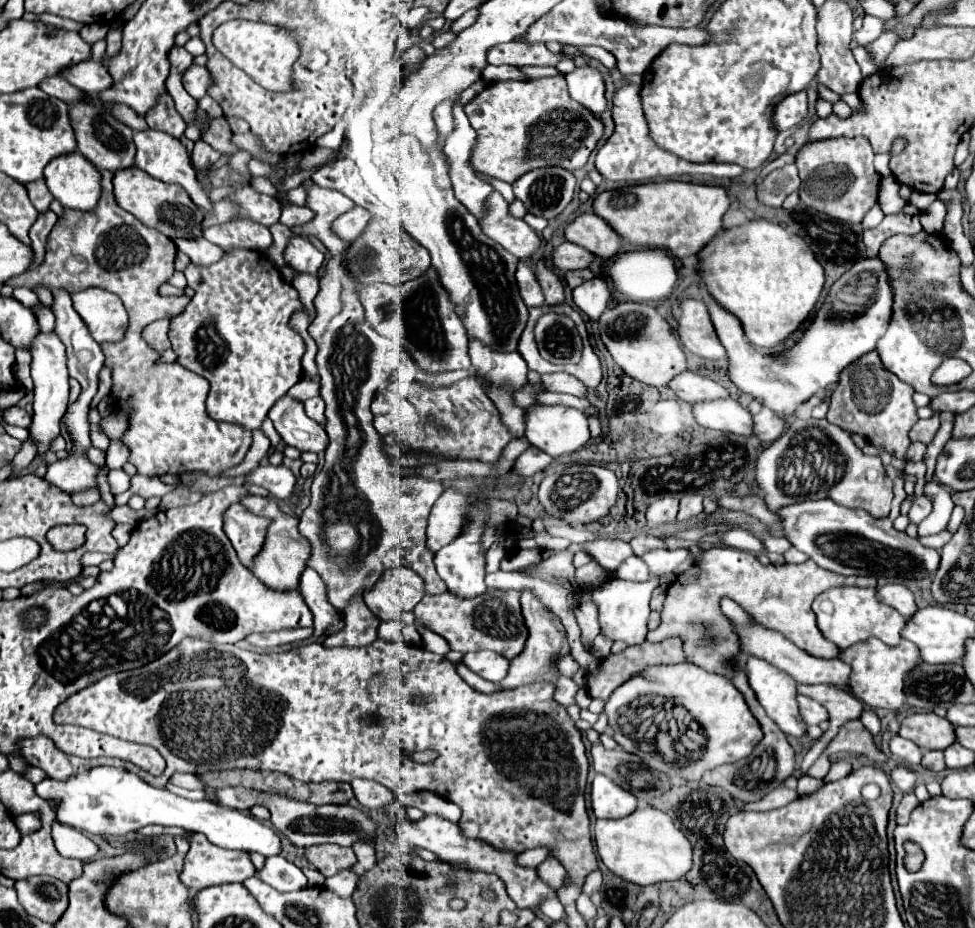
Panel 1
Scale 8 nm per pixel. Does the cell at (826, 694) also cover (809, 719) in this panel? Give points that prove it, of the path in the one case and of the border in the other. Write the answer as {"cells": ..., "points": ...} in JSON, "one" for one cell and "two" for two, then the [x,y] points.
{"cells":"two","points":[[797,692],[801,692],[802,695],[807,695],[810,696],[812,699],[818,700],[818,703],[821,703],[828,710],[829,721]]}

